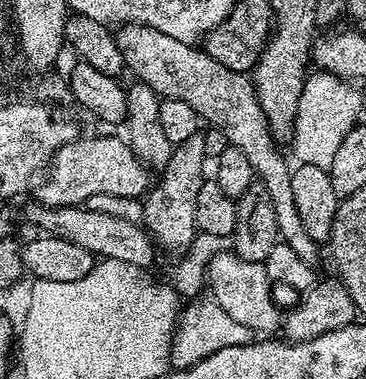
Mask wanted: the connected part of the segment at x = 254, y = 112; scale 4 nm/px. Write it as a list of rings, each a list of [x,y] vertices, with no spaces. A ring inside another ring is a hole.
[[[136,22],[121,25],[114,34],[116,46],[122,52],[125,67],[133,70],[139,81],[144,82],[161,99],[182,100],[190,104],[194,112],[211,129],[220,130],[226,136],[229,146],[246,152],[246,160],[254,172],[262,179],[270,204],[274,204],[274,216],[278,216],[278,228],[282,241],[298,256],[308,263],[315,263],[318,244],[306,232],[302,216],[298,216],[298,207],[294,204],[294,191],[290,185],[293,167],[276,147],[277,139],[268,128],[262,108],[256,99],[256,90],[247,73],[239,74],[226,64],[218,64],[202,48],[174,40],[149,26],[140,26]]]

